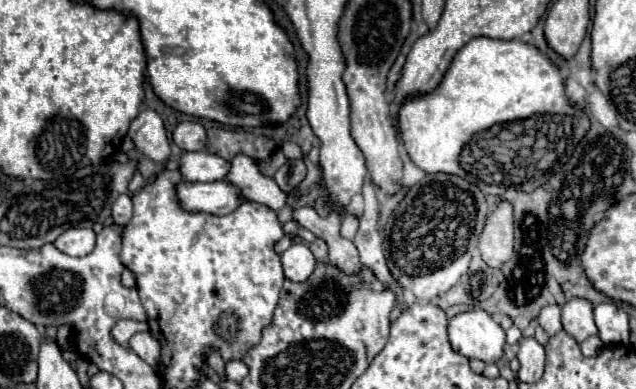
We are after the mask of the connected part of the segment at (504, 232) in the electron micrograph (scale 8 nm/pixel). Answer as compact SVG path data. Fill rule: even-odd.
M499 202L479 238L479 252L489 268L501 268L513 254L513 206Z

